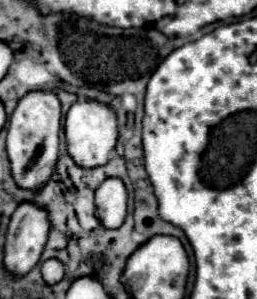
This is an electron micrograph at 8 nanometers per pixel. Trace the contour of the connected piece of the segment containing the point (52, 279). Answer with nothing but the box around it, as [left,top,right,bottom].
[42,259,64,283]

